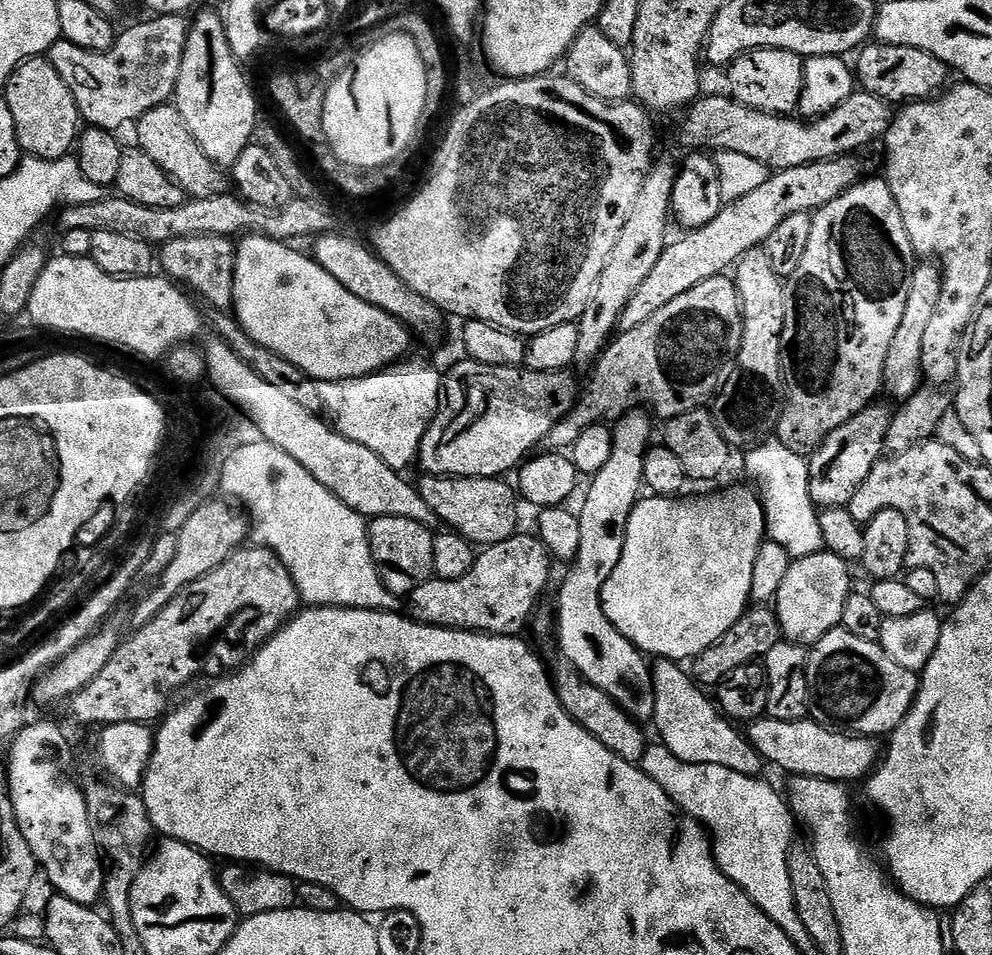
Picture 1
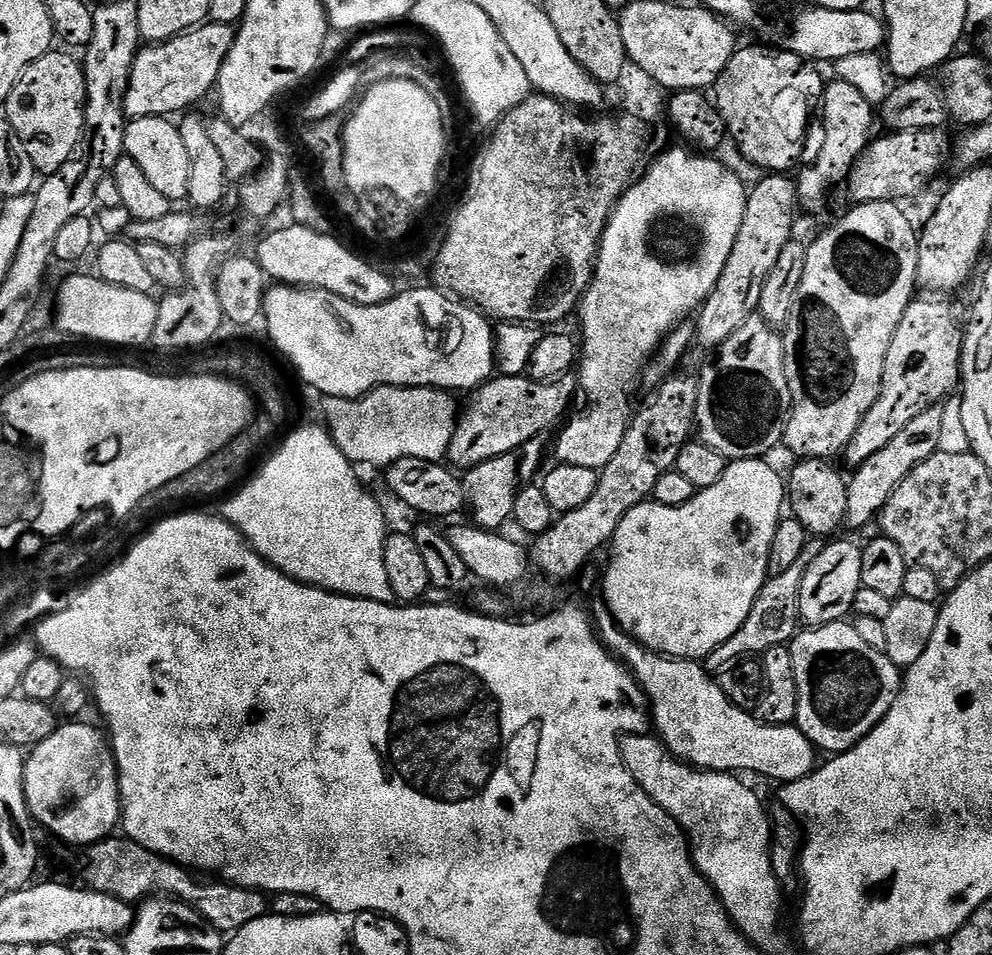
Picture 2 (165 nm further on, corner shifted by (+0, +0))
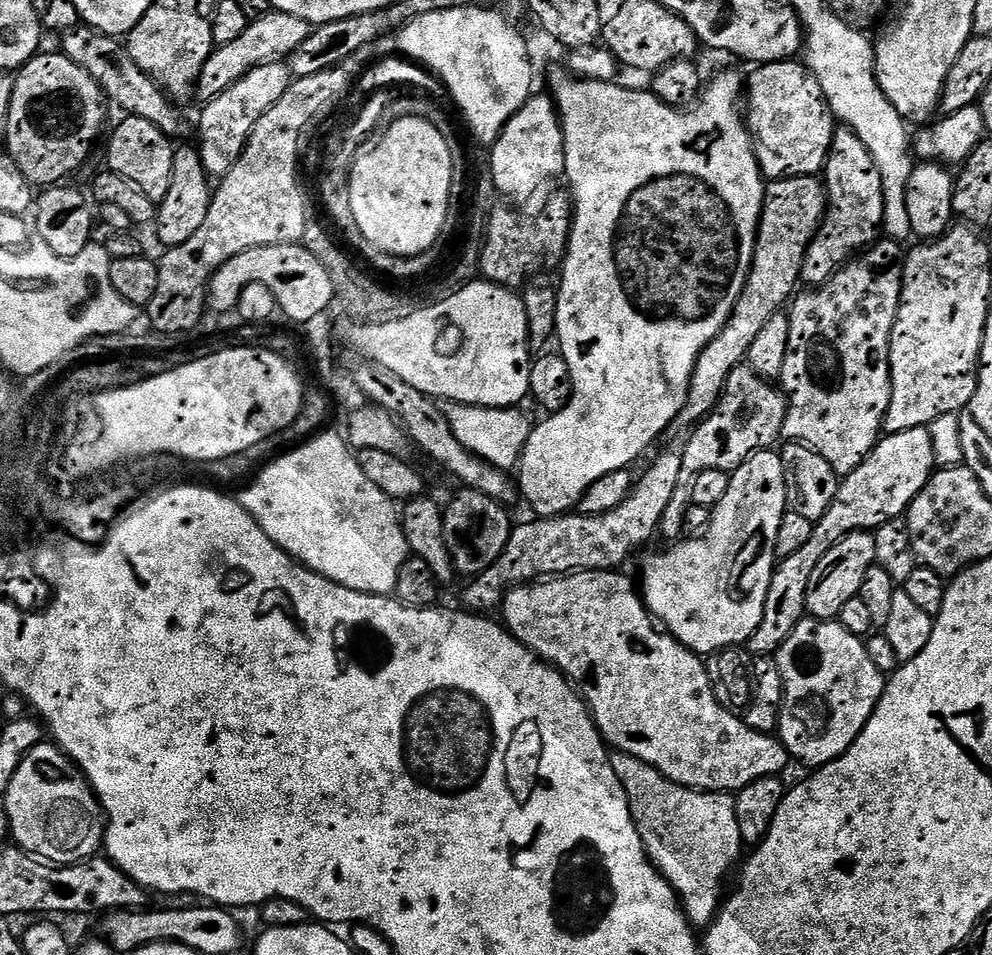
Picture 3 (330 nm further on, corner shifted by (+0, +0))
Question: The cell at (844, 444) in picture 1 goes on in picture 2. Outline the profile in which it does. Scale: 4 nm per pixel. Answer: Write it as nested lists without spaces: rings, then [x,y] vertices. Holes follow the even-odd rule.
[[[913,299],[912,305],[906,310],[906,314],[902,314],[902,322],[898,322],[894,342],[890,342],[890,350],[886,350],[886,366],[882,374],[878,398],[874,402],[874,406],[870,406],[866,418],[862,418],[858,430],[854,430],[854,438],[850,438],[850,442],[844,448],[842,460],[849,464],[849,469],[860,468],[870,458],[874,458],[874,454],[878,454],[878,450],[890,446],[890,441],[901,430],[906,430],[906,426],[910,426],[910,422],[914,422],[914,418],[918,418],[918,414],[922,414],[928,408],[937,407],[945,397],[955,393],[961,383],[962,324],[956,321],[955,310],[944,301],[947,299],[920,299]]]

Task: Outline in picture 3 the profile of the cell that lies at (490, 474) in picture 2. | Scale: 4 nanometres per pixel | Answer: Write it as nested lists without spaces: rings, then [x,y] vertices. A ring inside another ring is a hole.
[[[461,487],[460,493],[444,508],[444,533],[452,561],[461,577],[475,578],[486,571],[506,550],[514,520],[508,517],[509,509],[500,501],[473,488]]]

